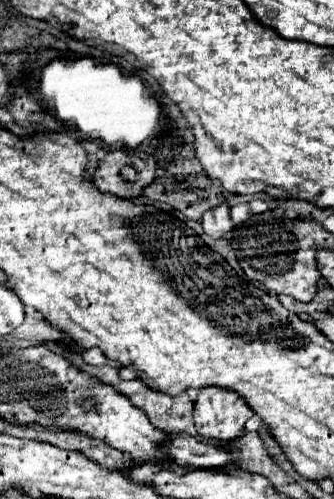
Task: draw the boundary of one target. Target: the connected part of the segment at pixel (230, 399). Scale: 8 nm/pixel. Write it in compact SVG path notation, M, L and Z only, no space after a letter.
M219 387L199 389L195 403L195 427L201 437L235 441L243 435L249 417L253 417L253 409L249 409L237 393Z

